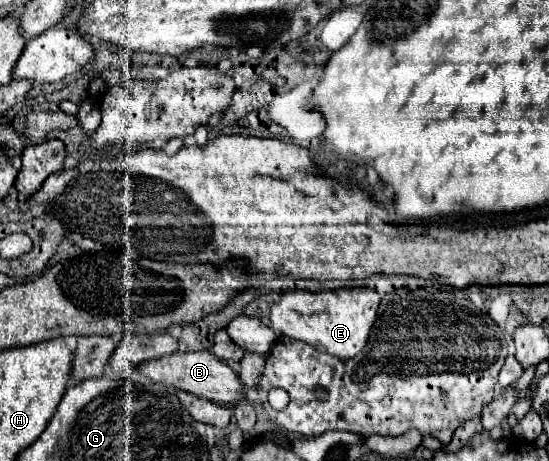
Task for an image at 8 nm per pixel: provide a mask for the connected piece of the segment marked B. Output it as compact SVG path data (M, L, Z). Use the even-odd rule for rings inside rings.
M175 352L171 356L163 356L159 360L151 360L139 368L141 374L151 378L153 382L163 382L165 386L173 386L177 390L185 390L195 394L203 400L223 404L223 406L237 406L245 398L245 386L239 374L221 358L213 356L211 352Z

